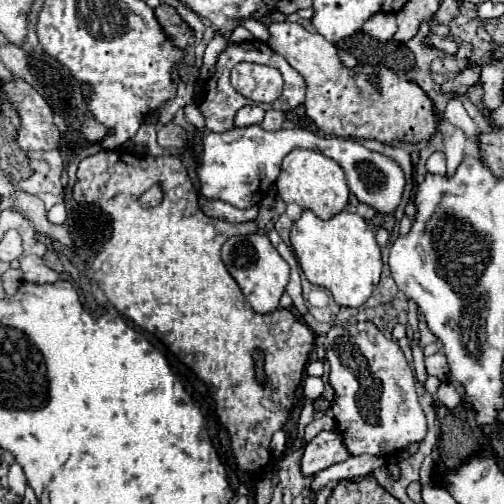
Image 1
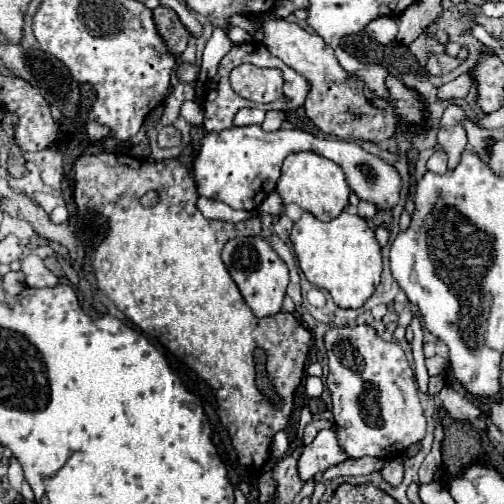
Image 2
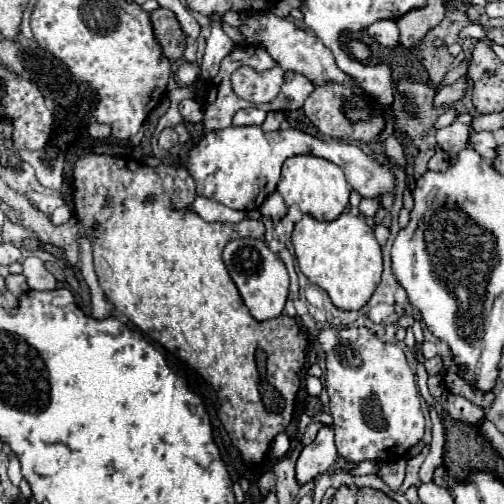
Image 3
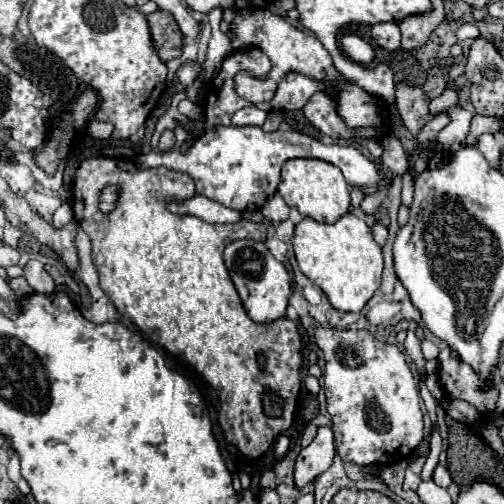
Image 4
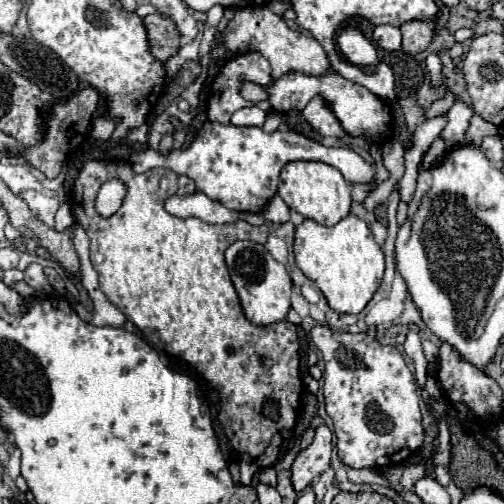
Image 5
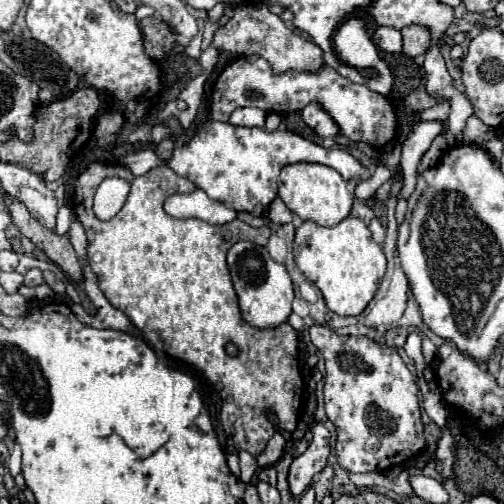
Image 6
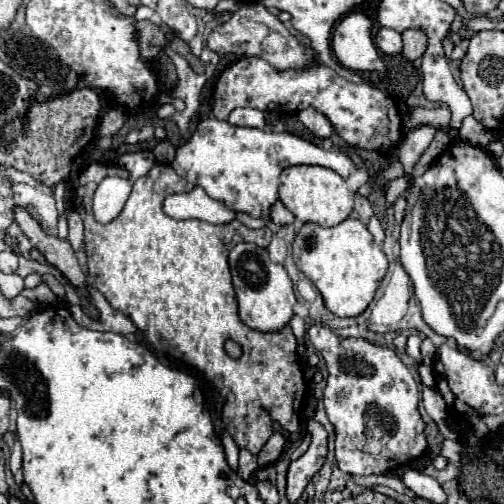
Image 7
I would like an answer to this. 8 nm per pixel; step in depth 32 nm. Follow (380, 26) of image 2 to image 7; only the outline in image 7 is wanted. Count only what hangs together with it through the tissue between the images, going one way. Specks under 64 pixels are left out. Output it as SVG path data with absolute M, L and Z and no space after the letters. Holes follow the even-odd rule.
M380 28L374 42L384 54L398 54L402 50L402 36L390 28Z

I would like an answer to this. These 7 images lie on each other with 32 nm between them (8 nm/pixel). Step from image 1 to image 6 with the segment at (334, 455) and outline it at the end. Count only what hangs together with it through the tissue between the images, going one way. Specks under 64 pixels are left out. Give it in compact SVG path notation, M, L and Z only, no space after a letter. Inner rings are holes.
M312 422L310 432L314 434L314 440L310 442L308 450L302 456L294 458L288 472L290 494L294 498L302 496L302 492L310 486L314 474L318 474L326 466L330 454L330 432L324 428L324 424Z

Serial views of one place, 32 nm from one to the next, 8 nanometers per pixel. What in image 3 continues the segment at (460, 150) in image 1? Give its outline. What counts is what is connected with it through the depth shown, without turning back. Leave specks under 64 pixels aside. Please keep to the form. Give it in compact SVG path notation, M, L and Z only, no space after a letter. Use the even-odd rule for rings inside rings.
M458 112L456 120L436 132L436 142L450 156L450 162L456 160L456 154L468 146L468 130L472 116L468 112Z

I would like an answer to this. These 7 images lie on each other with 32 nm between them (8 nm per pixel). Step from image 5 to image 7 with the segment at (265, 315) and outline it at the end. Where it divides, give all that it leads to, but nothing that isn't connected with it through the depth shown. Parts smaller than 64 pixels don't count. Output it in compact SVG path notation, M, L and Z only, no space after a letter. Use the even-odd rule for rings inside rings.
M248 242L236 244L228 256L228 262L238 298L240 320L256 332L280 332L286 328L294 316L294 306L298 300L284 266L270 262L266 248Z

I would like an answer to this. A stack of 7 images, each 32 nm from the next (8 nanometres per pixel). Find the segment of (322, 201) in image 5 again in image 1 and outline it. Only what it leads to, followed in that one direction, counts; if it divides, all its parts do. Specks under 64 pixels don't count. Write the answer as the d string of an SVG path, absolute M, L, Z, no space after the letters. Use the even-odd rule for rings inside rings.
M302 148L292 150L284 158L282 172L276 180L276 192L286 204L296 202L304 210L316 212L316 216L320 216L322 220L330 220L332 216L336 216L336 212L342 212L346 208L348 196L350 196L342 168L334 160L326 158L324 154L320 154L316 150L302 150Z

